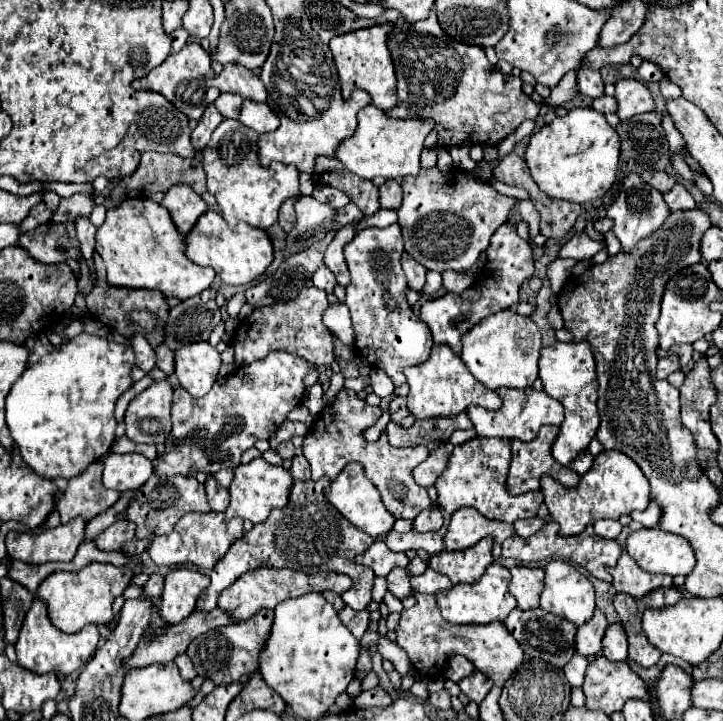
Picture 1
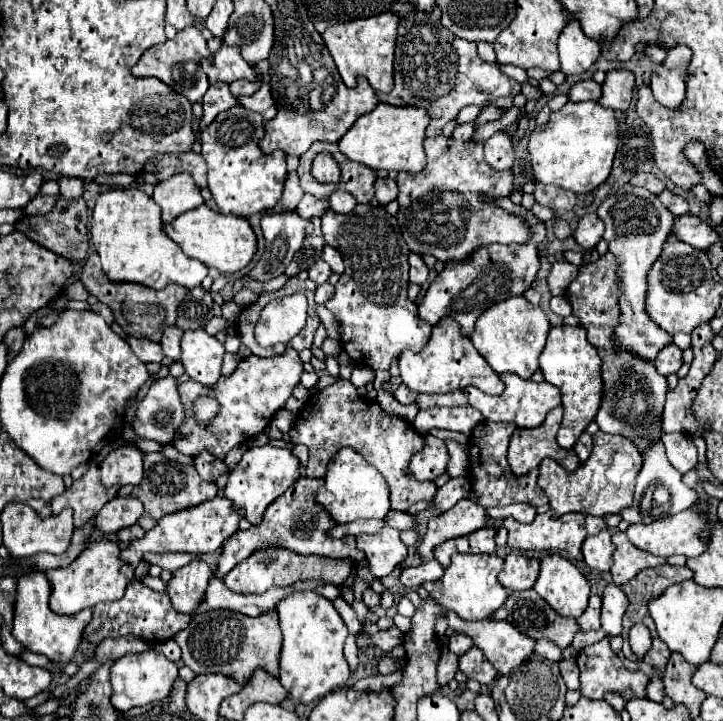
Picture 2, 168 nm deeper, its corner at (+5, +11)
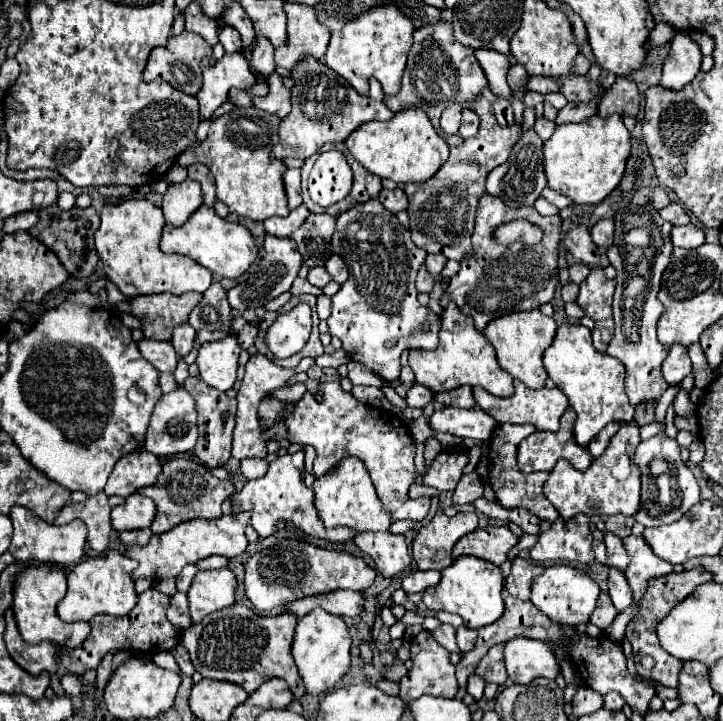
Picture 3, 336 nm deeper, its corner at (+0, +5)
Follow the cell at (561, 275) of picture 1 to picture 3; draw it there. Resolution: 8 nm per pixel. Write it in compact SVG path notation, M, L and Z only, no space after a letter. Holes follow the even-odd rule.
M573 264L571 268L569 268L569 276L571 276L571 280L575 282L575 284L581 284L585 278L587 278L587 274L589 274L589 266L585 266L585 264Z

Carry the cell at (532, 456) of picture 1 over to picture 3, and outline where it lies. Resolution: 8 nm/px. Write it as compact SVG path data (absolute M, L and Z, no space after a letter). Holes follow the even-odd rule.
M567 408L561 416L561 428L557 432L533 432L527 436L517 448L517 468L525 474L537 470L549 472L559 458L565 458L575 470L587 470L593 458L587 448L573 442L573 422L575 412L573 408Z

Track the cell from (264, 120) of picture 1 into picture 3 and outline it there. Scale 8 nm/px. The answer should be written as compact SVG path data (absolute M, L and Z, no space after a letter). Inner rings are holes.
M279 74L269 76L269 92L261 98L253 98L253 104L269 114L277 114L279 118L285 118L291 112L289 102L289 88L283 86Z

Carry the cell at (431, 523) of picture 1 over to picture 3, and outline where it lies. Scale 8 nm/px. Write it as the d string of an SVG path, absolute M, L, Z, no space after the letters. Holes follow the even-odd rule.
M467 474L461 478L457 488L453 490L453 504L469 504L483 494L483 482L475 474Z

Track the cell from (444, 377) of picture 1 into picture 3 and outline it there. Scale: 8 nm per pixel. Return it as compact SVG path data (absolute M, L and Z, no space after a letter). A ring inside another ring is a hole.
M449 304L441 314L439 346L435 350L411 350L409 366L415 372L415 382L427 386L433 392L451 392L463 384L469 384L481 386L489 394L501 398L509 398L513 394L513 378L497 364L489 340L477 332L473 320L465 318L465 314L461 314L453 304Z

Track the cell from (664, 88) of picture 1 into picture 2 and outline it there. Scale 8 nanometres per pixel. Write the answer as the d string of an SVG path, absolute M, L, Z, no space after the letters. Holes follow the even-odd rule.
M676 45L667 52L667 57L663 64L666 67L687 66L690 63L692 51L685 45Z

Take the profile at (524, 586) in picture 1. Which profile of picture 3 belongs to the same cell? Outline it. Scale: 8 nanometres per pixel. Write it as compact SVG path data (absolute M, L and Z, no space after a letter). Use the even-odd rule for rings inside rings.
M515 558L513 566L511 566L511 574L505 580L507 594L521 598L521 600L529 600L533 580L539 574L543 574L543 570L545 570L545 566L541 566L541 564L535 564L525 558Z

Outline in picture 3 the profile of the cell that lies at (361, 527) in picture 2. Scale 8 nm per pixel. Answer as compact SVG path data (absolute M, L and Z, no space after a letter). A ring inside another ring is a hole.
M295 452L295 454L285 454L285 456L277 456L271 464L265 476L257 478L257 480L247 480L245 486L241 488L241 492L231 496L231 502L239 508L239 510L247 510L251 512L251 526L257 530L257 534L261 538L267 538L271 534L277 532L277 522L279 520L287 520L293 522L299 530L303 530L307 536L311 538L319 538L327 542L345 542L351 540L357 532L353 530L327 530L321 526L319 518L317 518L317 510L313 506L313 490L305 486L303 482L303 452Z

